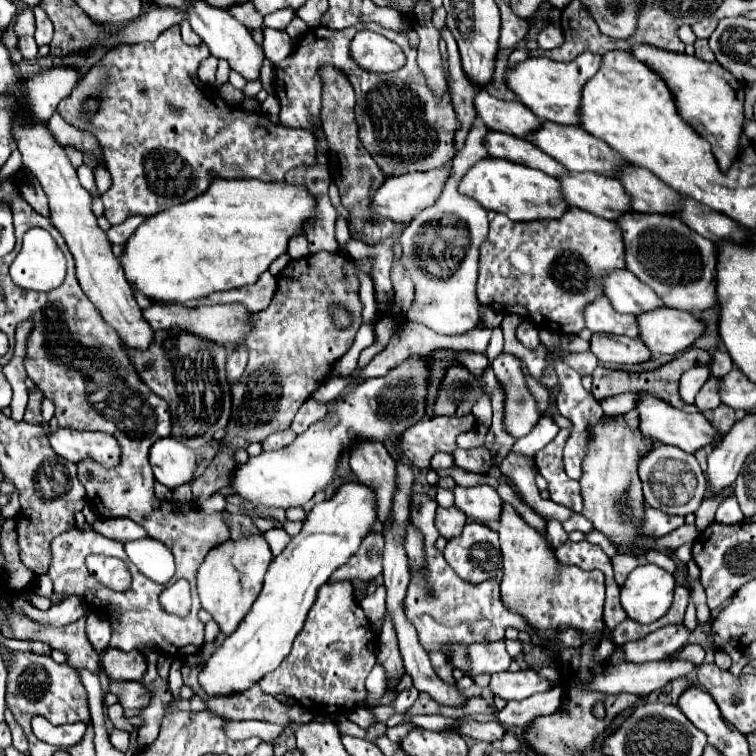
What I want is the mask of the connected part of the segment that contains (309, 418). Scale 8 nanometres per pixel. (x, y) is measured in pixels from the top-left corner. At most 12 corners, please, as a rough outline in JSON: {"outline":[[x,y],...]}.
{"outline":[[313,399],[301,405],[291,429],[303,433],[327,415],[325,403]]}

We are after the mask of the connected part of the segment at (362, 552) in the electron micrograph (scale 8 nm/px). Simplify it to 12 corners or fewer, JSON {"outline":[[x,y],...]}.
{"outline":[[371,531],[359,551],[333,573],[369,581],[381,573],[383,533]]}

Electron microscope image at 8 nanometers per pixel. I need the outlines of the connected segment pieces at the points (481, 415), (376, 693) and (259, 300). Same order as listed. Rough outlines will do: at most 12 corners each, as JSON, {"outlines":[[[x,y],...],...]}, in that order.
{"outlines":[[[481,397],[473,415],[487,429],[491,427],[491,401]],[[375,663],[365,685],[367,705],[379,705],[385,693],[385,671]],[[265,271],[253,285],[213,293],[185,305],[243,303],[257,313],[271,303],[277,277]]]}

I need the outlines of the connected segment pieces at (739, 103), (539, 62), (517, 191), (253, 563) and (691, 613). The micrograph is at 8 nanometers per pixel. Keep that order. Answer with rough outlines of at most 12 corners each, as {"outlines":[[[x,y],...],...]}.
{"outlines":[[[631,53],[673,93],[721,171],[737,161],[745,87],[717,61]],[[529,57],[507,87],[541,121],[577,125],[581,89],[601,57]],[[485,157],[459,193],[511,221],[561,217],[559,181]],[[263,533],[229,539],[197,569],[201,607],[231,635],[273,553]],[[689,598],[683,624],[691,632],[698,625],[696,608]]]}

